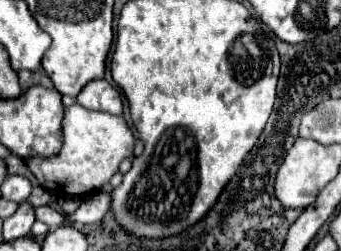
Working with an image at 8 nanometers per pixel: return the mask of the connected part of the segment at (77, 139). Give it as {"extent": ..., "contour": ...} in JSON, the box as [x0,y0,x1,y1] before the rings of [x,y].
{"extent":[25,103,133,195],"contour":[[[75,103],[67,107],[63,119],[63,149],[51,157],[25,159],[25,165],[37,177],[39,185],[45,189],[63,189],[69,195],[87,195],[99,191],[105,183],[109,183],[123,159],[133,157],[133,145],[133,131],[121,115],[113,117],[111,113],[89,111]]]}

